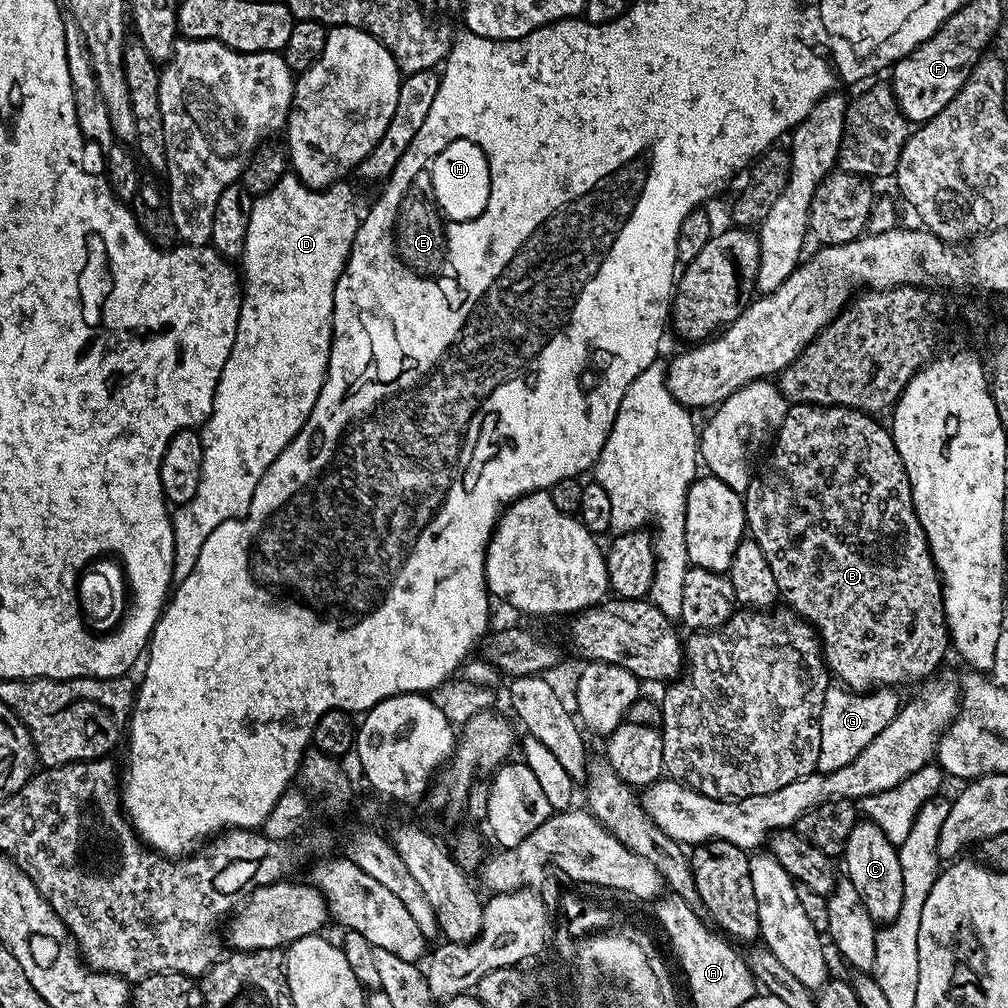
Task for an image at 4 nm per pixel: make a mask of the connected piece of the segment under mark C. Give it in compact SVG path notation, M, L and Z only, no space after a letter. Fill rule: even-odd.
M857 822L844 847L842 863L848 867L846 879L858 890L870 918L881 925L891 924L902 909L902 867L899 866L897 845L882 834L882 830L871 822Z

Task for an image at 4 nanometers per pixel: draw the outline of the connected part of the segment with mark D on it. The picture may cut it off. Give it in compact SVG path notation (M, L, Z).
M285 174L280 181L268 192L255 197L250 210L250 226L246 226L246 242L244 243L244 255L242 265L242 295L240 297L240 313L238 314L238 334L234 334L234 346L230 350L230 358L226 358L226 366L222 366L222 374L218 378L218 386L214 394L214 406L212 412L199 429L202 442L202 478L198 482L198 490L190 502L179 505L171 513L172 529L174 530L174 570L173 581L184 580L194 570L194 562L198 562L198 554L210 534L218 530L223 520L238 520L247 512L250 502L254 498L254 490L266 474L266 470L286 450L288 443L302 430L306 418L310 418L310 410L318 402L318 394L324 385L324 379L328 373L330 362L330 350L332 349L332 311L334 310L334 290L336 280L344 273L344 263L352 253L352 243L356 237L356 231L360 228L361 217L356 216L356 200L352 197L352 188L348 182L329 184L326 188L307 188L294 174Z

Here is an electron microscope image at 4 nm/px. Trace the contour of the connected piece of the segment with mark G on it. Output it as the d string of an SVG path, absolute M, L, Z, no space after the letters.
M843 686L829 687L820 719L820 749L816 772L825 773L842 769L854 762L858 754L866 750L866 746L887 724L900 712L902 700L895 696L891 687L885 686L875 690L854 692Z

